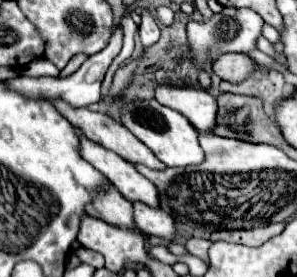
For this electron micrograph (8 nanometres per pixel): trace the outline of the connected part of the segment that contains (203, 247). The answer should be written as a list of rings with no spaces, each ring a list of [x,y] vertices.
[[[188,239],[188,241],[186,241],[186,249],[188,249],[192,255],[196,255],[196,257],[200,257],[200,259],[204,259],[204,261],[208,261],[208,255],[206,255],[208,247],[210,247],[210,241],[206,241],[206,239]]]

